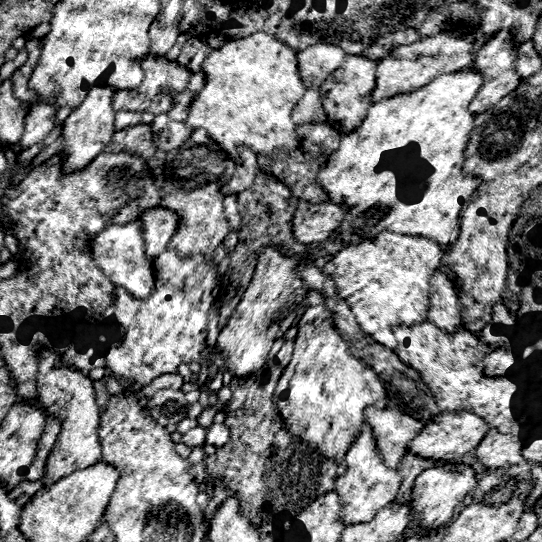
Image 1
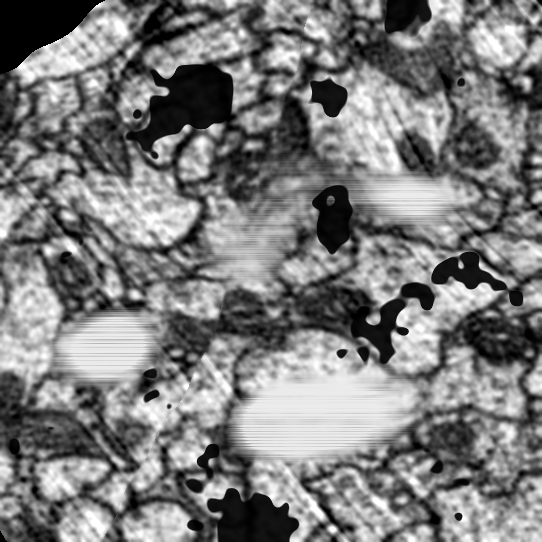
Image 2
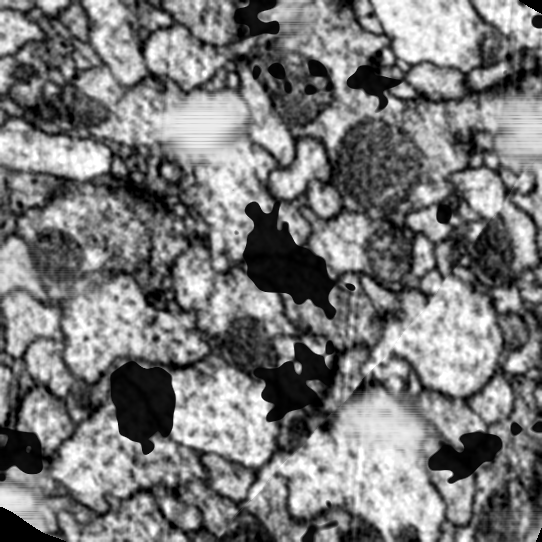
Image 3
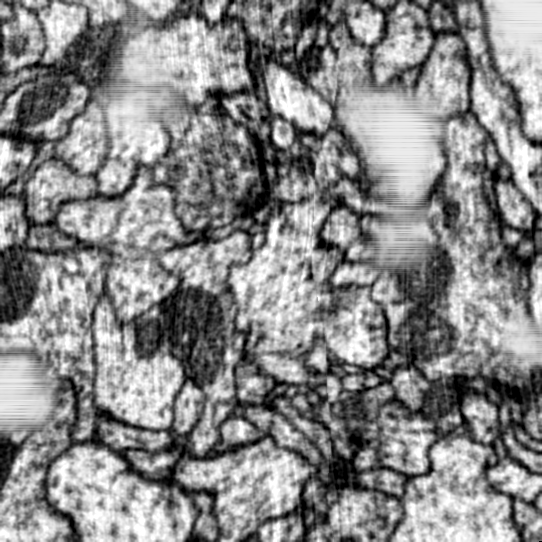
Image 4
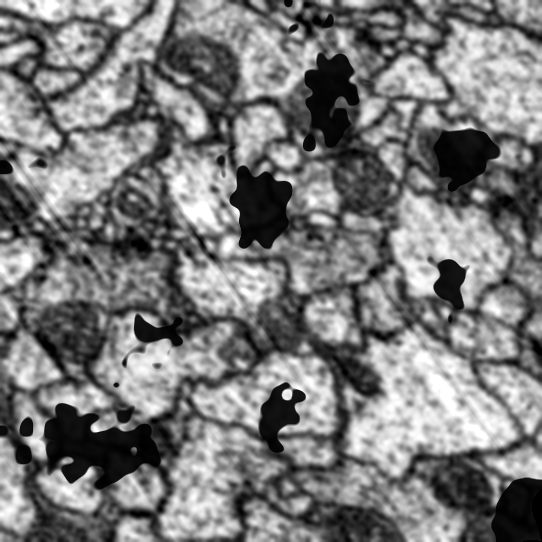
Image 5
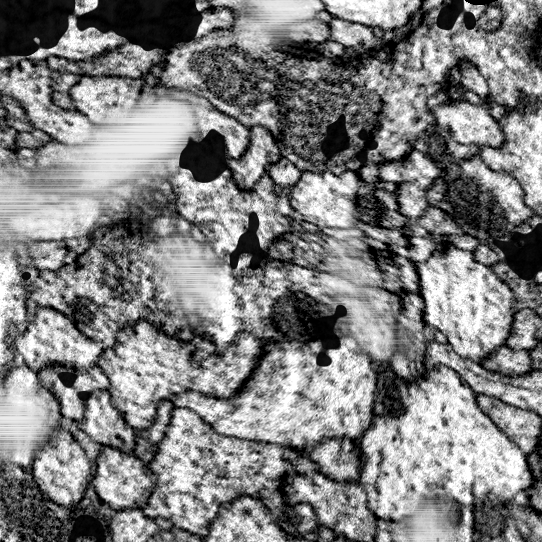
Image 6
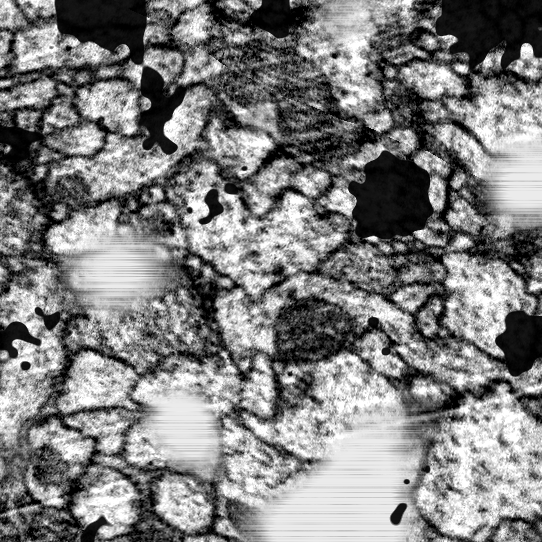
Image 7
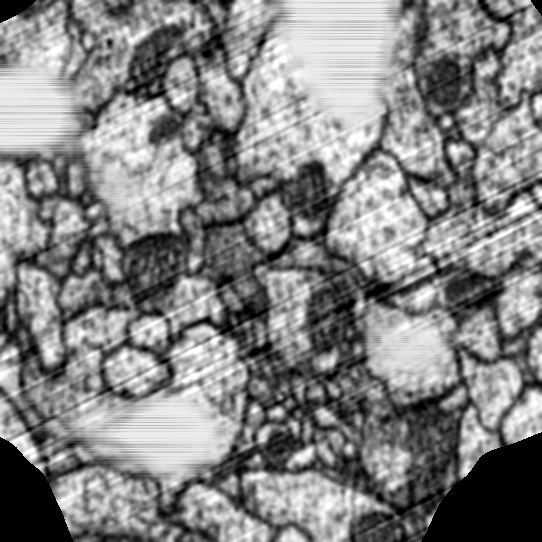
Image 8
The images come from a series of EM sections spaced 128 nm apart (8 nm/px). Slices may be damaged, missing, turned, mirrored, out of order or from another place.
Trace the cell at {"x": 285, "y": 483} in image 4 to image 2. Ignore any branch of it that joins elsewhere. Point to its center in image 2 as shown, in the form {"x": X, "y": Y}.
{"x": 396, "y": 106}

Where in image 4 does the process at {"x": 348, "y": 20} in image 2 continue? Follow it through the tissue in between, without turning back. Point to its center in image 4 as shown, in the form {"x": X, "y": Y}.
{"x": 406, "y": 431}

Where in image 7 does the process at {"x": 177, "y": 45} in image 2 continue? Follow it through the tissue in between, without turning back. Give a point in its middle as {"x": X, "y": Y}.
{"x": 430, "y": 81}

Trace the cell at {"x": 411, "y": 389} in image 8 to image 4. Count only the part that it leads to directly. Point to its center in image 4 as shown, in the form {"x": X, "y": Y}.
{"x": 137, "y": 226}

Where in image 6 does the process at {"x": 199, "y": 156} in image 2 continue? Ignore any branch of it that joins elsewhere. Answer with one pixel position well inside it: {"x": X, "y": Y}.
{"x": 283, "y": 174}

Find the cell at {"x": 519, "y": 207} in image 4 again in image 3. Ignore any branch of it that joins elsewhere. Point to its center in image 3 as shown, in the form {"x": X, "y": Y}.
{"x": 436, "y": 85}

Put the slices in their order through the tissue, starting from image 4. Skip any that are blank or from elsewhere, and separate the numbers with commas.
4, 7, 6, 3, 5, 1, 8, 2

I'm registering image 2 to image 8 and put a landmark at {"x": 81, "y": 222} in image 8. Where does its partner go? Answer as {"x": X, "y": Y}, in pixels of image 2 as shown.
{"x": 347, "y": 46}

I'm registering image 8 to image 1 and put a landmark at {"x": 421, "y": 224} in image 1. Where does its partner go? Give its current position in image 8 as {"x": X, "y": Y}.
{"x": 354, "y": 135}

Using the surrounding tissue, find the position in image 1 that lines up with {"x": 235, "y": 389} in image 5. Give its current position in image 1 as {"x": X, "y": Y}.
{"x": 376, "y": 300}

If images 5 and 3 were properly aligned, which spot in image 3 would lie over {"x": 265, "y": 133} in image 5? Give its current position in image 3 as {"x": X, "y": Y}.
{"x": 317, "y": 161}

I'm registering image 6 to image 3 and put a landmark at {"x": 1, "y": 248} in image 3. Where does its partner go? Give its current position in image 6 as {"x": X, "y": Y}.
{"x": 21, "y": 316}

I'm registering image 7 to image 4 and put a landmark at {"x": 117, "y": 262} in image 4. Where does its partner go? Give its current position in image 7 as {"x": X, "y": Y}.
{"x": 241, "y": 416}

